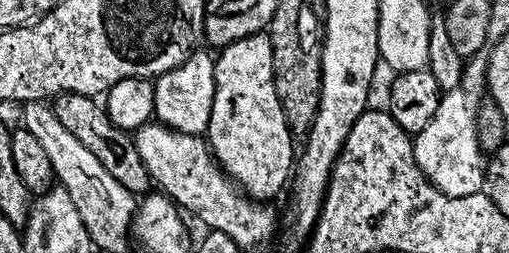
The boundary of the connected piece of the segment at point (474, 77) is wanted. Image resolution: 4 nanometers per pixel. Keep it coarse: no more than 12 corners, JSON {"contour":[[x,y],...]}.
{"contour":[[490,49],[413,138],[414,161],[440,192],[484,185],[476,107],[487,96]]}

